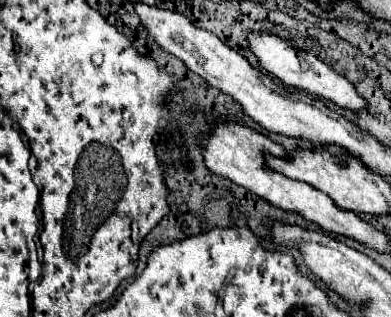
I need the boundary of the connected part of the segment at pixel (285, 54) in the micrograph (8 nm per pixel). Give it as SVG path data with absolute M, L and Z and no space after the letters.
M249 34L249 48L253 50L253 54L259 58L261 66L269 72L269 74L275 74L285 86L291 86L291 88L299 88L299 90L305 90L317 98L323 98L323 100L329 100L341 108L347 108L347 110L353 110L353 112L361 112L367 108L367 100L363 100L355 86L341 74L337 74L331 66L327 66L323 60L319 60L317 56L309 54L309 52L299 52L291 42L279 38L279 36L273 36L273 34Z

